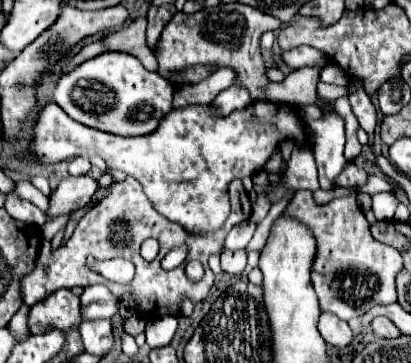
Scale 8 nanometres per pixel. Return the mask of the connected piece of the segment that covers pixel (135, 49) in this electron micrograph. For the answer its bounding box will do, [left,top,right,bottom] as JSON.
[62,16,158,74]

